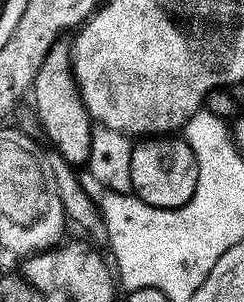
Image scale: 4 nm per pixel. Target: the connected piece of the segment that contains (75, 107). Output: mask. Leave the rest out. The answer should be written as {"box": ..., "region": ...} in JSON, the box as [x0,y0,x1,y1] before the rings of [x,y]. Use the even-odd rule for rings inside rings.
{"box":[33,40,93,168],"region":[[[60,40],[49,48],[41,68],[37,68],[33,95],[35,94],[35,114],[39,117],[39,126],[51,146],[64,158],[71,168],[86,167],[93,120],[87,113],[85,104],[79,98],[79,86],[75,83],[75,70],[71,66],[71,46]]]}

